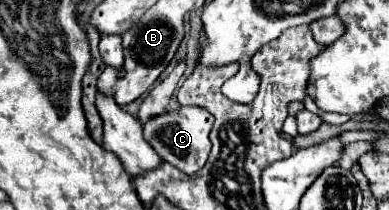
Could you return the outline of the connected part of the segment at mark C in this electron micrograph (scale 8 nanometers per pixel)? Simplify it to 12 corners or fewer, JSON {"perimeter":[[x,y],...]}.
{"perimeter":[[202,107],[160,113],[144,139],[186,175],[208,159],[214,117]]}

